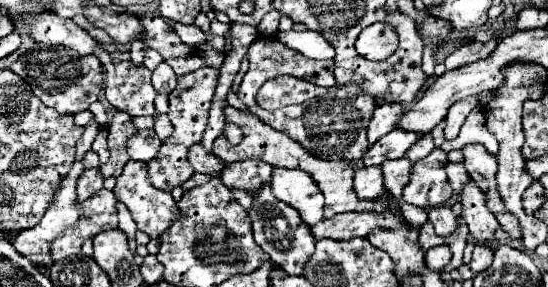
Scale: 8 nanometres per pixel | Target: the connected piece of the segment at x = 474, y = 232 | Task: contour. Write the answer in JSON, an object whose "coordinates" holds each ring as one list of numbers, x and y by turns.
{"coordinates":[[470,181,462,191,462,217,468,223,474,243,490,247,494,241,494,231,498,229,496,217,486,207,486,195]]}

